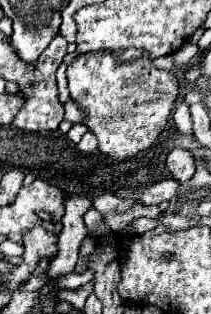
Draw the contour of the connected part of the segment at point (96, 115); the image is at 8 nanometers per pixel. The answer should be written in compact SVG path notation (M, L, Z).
M139 48L79 54L67 66L67 80L71 98L83 112L83 124L99 142L99 152L115 162L129 160L157 142L179 94L177 76L157 70L149 52Z

